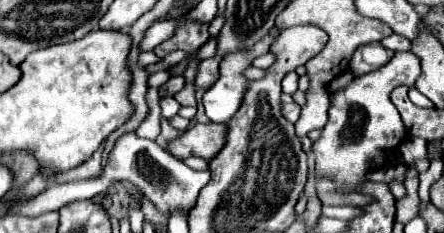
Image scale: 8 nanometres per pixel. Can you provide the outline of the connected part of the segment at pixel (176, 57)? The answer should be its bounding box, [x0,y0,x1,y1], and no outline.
[146,50,187,74]

